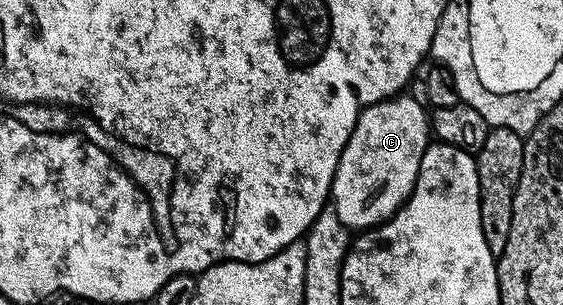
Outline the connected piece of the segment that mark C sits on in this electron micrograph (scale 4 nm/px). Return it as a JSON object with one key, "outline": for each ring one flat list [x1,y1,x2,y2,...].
{"outline":[[402,92,396,98,388,98,364,107,343,148,333,177,331,205,339,220,344,226,349,227,350,231,371,230,374,226,386,222,409,199,409,193,412,192,415,180,419,176,419,164,423,160,423,152,431,144,431,118,420,101,417,103,407,95,408,93]]}

